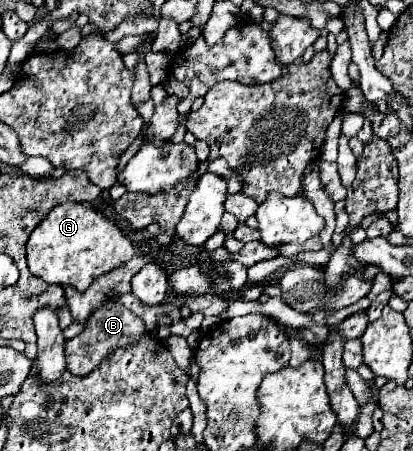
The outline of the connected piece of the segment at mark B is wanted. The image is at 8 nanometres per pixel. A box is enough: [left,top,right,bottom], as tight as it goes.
[65,301,145,375]

